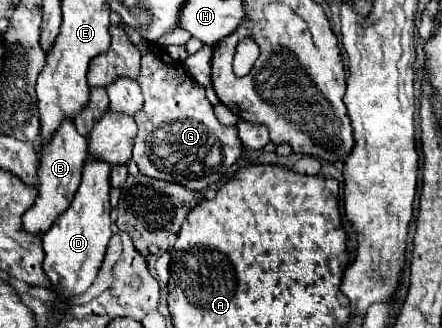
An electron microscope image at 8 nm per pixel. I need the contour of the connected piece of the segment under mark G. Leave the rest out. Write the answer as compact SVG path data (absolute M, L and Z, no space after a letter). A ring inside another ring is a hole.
M127 28L127 34L141 52L137 82L145 98L143 108L135 114L139 132L133 144L133 162L139 166L139 172L149 178L183 184L191 190L203 190L215 184L241 156L243 146L237 128L223 126L215 118L205 90L191 80L185 66L179 60L173 60L163 46L143 40L135 30Z

